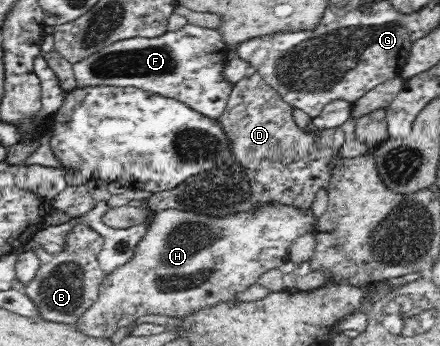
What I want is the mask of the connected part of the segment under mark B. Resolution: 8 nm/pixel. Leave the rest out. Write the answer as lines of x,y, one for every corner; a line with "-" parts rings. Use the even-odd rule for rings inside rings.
80,222
65,235
66,247
60,253
49,253
38,244
34,252
39,258
40,270
26,287
25,295
36,304
38,318
54,323
73,325
97,301
100,285
105,281
104,271
98,262
103,237
90,226

